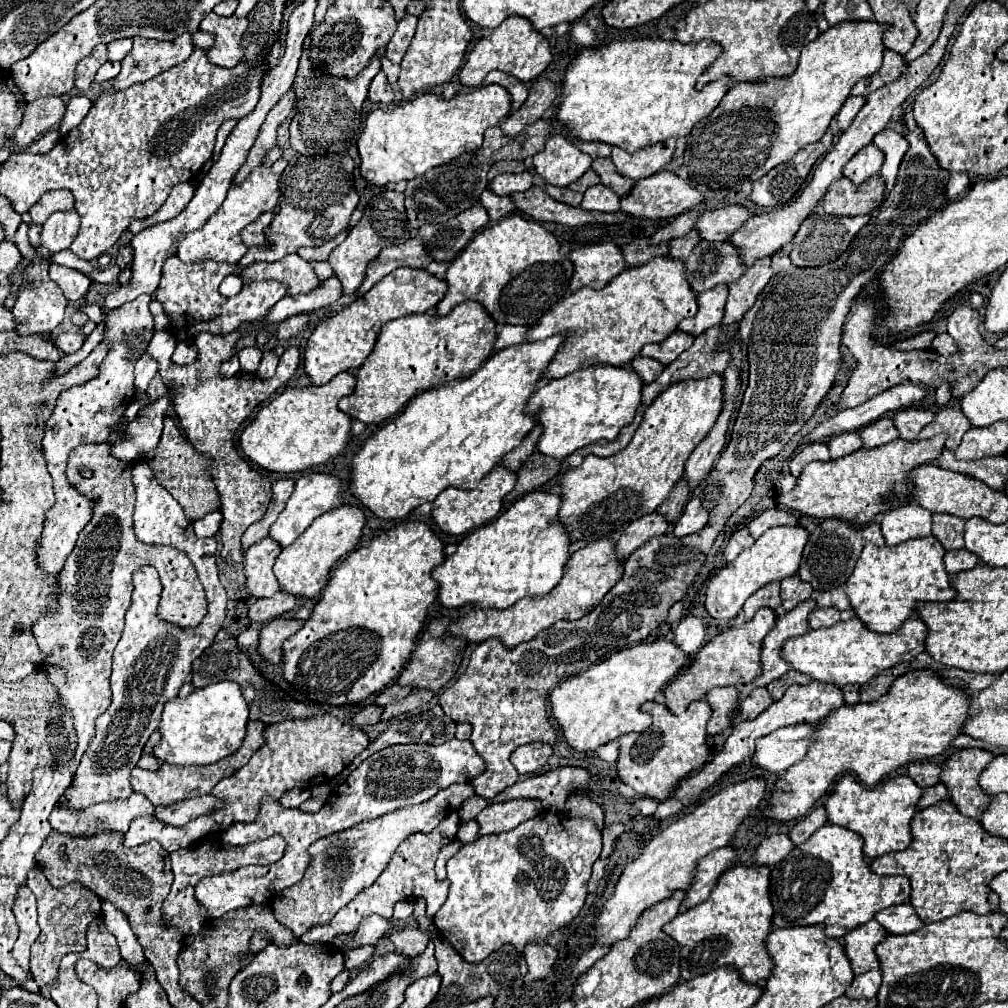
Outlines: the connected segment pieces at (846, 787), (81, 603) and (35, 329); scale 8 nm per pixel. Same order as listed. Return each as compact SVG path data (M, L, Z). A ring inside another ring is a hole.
M842 775L834 787L834 793L826 801L828 821L862 835L864 855L868 859L876 859L892 851L904 851L912 843L910 821L918 811L920 795L922 789L916 783L912 783L908 775L886 779L874 789L864 787L864 783L860 783L852 775Z
M104 441L100 445L80 445L70 453L68 459L68 481L86 497L94 499L94 515L90 523L80 531L74 551L68 555L64 569L60 571L60 607L54 615L42 615L38 623L34 625L34 635L40 645L40 651L44 655L44 669L48 671L50 683L56 685L60 691L62 701L74 715L74 725L78 733L78 747L74 753L74 759L78 761L82 753L88 749L88 743L92 743L94 735L94 723L96 719L110 707L112 703L112 691L110 691L110 665L112 665L112 651L122 635L124 629L124 615L132 601L132 573L142 565L152 565L160 573L162 581L162 597L158 605L158 617L162 621L168 621L176 627L190 629L196 627L204 615L206 615L206 597L204 587L196 575L196 569L192 567L190 559L172 547L148 547L134 535L132 527L132 515L134 515L134 489L132 487L132 467L136 461L122 461L116 459L110 453L110 443ZM80 471L92 471L92 477L86 479L80 475Z
M22 221L20 227L16 229L16 235L14 235L14 243L16 247L20 249L20 253L24 255L24 259L28 259L28 265L24 269L24 279L22 279L22 285L20 285L20 291L16 293L18 299L12 307L12 313L14 313L14 319L18 321L18 335L30 335L30 333L50 333L56 329L56 325L62 323L64 319L64 309L68 305L68 299L64 299L60 287L56 287L56 283L52 283L52 279L48 277L48 267L50 267L50 261L44 259L44 257L38 257L36 249L30 245L28 241L28 225Z

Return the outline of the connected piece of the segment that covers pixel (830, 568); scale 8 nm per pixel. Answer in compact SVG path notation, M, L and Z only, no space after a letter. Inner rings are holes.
M826 519L818 525L816 531L810 533L810 539L808 539L804 553L802 553L802 565L798 569L798 575L802 581L808 581L814 587L814 591L828 591L828 587L840 587L850 577L850 573L860 557L860 551L868 543L884 545L884 537L880 533L878 523L872 521L868 525L856 527L846 521Z

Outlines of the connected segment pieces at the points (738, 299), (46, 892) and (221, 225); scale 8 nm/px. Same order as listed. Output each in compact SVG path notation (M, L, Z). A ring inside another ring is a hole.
M764 257L764 259L758 259L752 267L748 267L738 281L730 283L728 285L730 295L728 295L722 325L740 321L742 315L756 303L756 297L760 295L760 291L768 285L772 277L774 277L772 257Z
M32 867L32 871L28 871L26 885L38 899L40 925L40 937L32 943L32 977L38 987L44 987L56 981L56 971L62 955L86 949L86 929L90 921L100 915L100 897L94 891L88 891L88 887L84 887L82 883L70 883L62 889L54 889L38 867Z
M278 147L272 149L266 157L266 163L262 167L258 167L256 171L250 173L250 177L240 183L240 185L230 185L228 189L228 197L222 203L222 207L214 213L214 219L208 219L204 227L200 227L198 231L192 231L186 235L186 239L180 243L178 249L178 257L184 263L198 263L200 259L214 259L214 261L226 261L226 263L236 263L248 249L246 245L240 241L240 231L250 225L252 221L256 221L262 213L272 211L278 205L278 181L270 171L270 165L280 157Z

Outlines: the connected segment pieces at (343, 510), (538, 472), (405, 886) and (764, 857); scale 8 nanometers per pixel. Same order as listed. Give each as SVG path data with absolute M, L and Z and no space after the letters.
M340 505L316 517L310 527L278 555L274 563L274 575L280 579L280 587L300 597L318 597L330 579L332 567L356 549L364 523L366 515L358 505Z
M534 451L526 459L524 467L520 467L516 487L504 497L504 505L510 505L516 499L520 499L522 495L526 495L526 493L542 487L544 483L548 483L550 479L554 479L558 473L560 473L560 461L556 461L552 457L546 457L540 451Z
M452 811L450 815L446 815L440 825L432 831L432 833L416 833L416 835L410 835L394 853L392 861L388 863L388 867L382 871L382 875L376 879L374 885L370 885L368 889L364 889L360 895L356 895L356 899L352 903L348 903L346 907L342 907L336 917L328 923L328 925L318 925L318 927L312 927L312 931L306 931L300 941L304 943L328 943L332 941L332 937L340 935L340 933L350 933L350 931L356 931L356 927L360 925L360 921L372 913L378 913L378 915L388 915L388 919L392 917L392 909L394 909L394 903L400 901L400 899L418 899L418 897L424 897L426 899L426 905L428 905L428 915L434 917L436 911L442 907L442 903L446 901L448 897L450 881L445 879L443 881L436 881L436 875L434 875L434 863L436 863L436 857L440 853L440 849L454 841L456 837L456 831L460 827L460 817L456 811Z
M772 835L758 845L756 863L758 865L774 865L776 861L784 859L792 849L794 849L794 843L788 835Z

